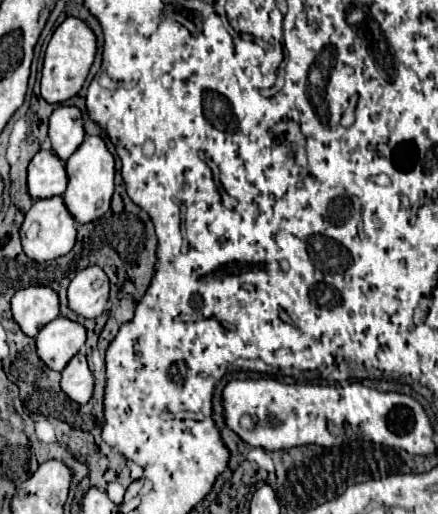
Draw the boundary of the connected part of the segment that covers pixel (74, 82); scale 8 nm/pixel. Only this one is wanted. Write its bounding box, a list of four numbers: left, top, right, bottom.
[40,18,96,104]

